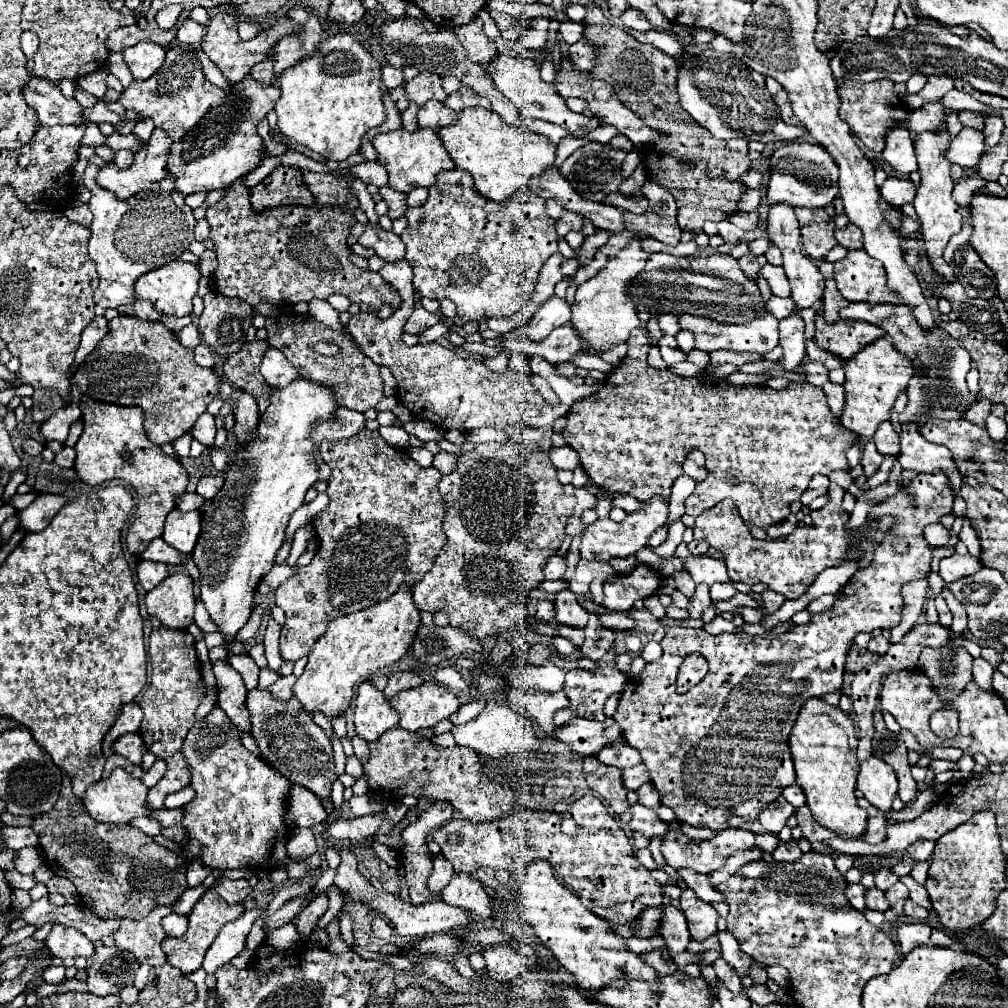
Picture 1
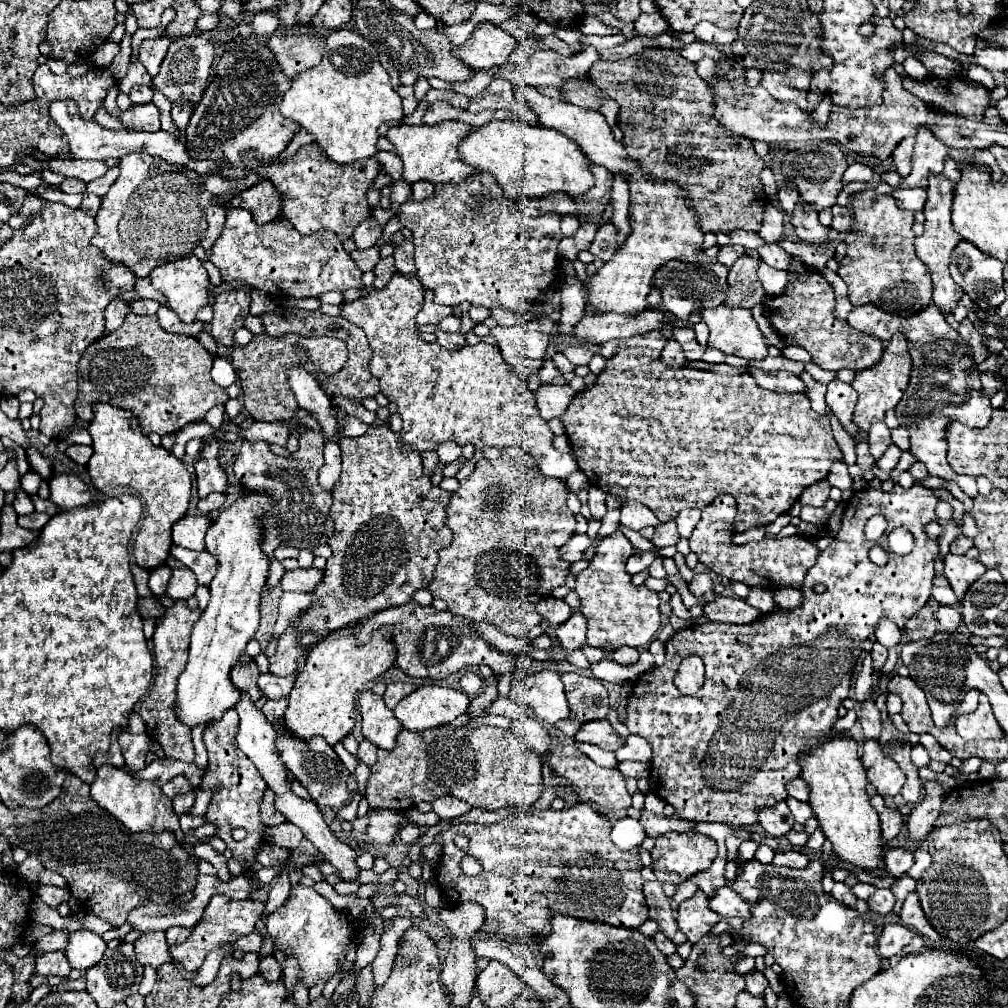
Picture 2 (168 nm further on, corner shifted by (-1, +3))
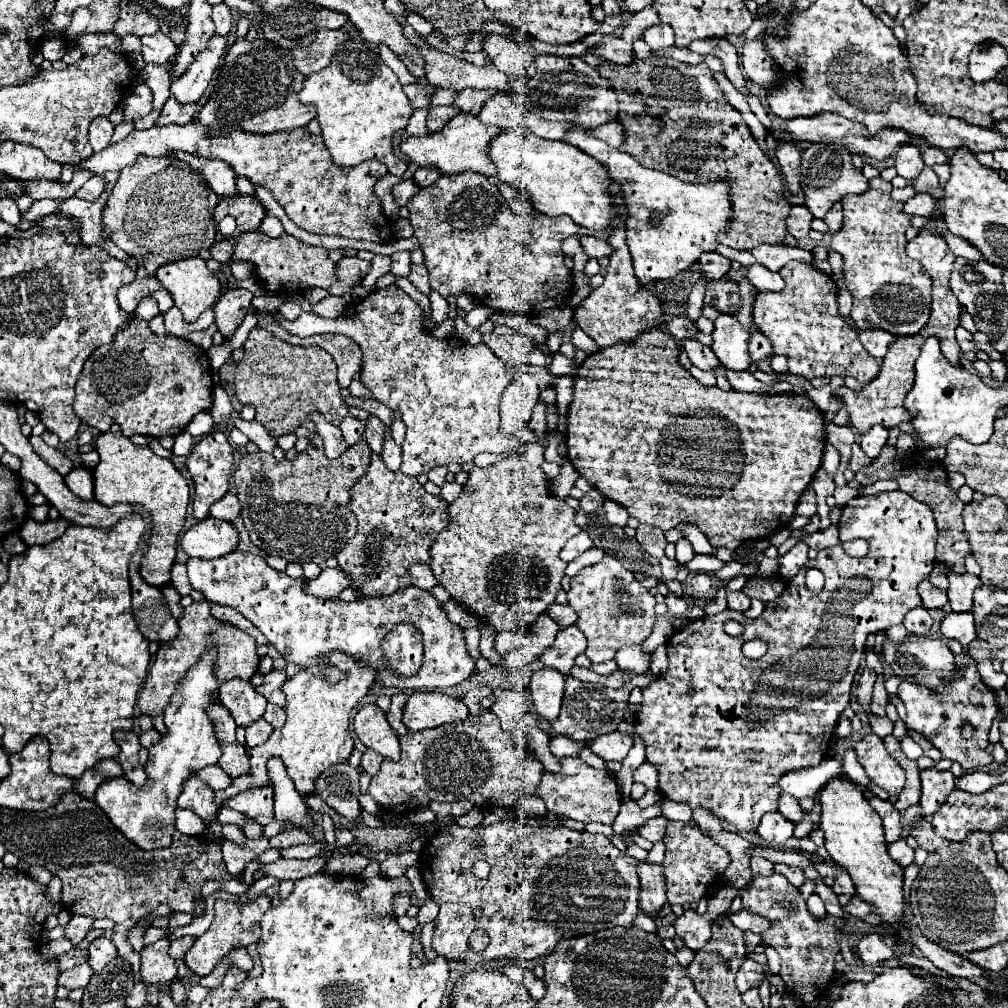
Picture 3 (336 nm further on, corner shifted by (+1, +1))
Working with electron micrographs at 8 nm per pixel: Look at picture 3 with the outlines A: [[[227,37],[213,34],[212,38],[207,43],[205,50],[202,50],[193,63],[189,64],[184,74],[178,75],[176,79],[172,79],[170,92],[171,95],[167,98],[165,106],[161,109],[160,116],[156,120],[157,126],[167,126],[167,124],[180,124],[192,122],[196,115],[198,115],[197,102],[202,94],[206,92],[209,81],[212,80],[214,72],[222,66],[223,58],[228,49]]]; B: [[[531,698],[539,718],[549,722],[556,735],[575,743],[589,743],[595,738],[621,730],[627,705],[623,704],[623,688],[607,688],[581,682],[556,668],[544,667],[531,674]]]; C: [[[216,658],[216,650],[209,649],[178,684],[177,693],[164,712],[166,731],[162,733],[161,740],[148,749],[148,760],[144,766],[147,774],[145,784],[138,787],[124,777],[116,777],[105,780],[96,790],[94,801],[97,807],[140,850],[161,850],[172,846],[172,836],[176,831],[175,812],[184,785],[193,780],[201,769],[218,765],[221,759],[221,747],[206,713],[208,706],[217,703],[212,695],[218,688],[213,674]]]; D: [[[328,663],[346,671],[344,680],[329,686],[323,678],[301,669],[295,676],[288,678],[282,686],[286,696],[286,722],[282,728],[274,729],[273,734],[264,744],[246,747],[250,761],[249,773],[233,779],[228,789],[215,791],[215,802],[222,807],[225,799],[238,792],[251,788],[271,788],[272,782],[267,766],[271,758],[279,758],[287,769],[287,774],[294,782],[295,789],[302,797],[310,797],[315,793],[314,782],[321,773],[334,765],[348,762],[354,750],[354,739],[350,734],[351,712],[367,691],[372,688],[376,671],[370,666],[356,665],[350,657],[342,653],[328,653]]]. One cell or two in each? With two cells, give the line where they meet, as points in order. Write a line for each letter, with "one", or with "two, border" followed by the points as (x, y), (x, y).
A: two, border (171, 95), (182, 102), (196, 103)
B: two, border (566, 675), (559, 712), (549, 722)
C: one
D: one

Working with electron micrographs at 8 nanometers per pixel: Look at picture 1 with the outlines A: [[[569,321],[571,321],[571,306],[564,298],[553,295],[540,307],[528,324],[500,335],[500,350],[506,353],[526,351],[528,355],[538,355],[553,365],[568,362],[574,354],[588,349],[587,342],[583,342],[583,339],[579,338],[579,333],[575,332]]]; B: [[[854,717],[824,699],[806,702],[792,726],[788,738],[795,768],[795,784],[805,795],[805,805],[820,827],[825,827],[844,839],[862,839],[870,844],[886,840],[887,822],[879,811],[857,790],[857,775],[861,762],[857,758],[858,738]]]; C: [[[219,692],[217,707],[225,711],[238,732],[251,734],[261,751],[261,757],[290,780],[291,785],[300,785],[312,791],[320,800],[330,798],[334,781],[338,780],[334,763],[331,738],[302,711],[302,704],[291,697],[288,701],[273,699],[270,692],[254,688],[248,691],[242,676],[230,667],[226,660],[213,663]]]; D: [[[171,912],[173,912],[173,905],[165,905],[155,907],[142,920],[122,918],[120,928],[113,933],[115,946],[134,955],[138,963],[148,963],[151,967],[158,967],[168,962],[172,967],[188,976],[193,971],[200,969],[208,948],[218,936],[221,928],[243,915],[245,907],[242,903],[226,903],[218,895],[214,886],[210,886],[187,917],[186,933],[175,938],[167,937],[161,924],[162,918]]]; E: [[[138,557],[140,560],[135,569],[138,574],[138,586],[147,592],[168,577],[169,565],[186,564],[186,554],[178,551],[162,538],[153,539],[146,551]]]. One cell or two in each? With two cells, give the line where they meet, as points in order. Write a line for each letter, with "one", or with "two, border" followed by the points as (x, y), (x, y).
A: two, border (568, 322), (554, 328), (545, 337), (537, 341), (529, 339), (501, 340)
B: two, border (859, 796), (856, 799), (857, 804), (865, 810), (867, 816), (865, 831), (858, 837)
C: two, border (248, 691), (245, 698), (245, 706), (249, 712), (251, 733)
D: two, border (166, 936), (160, 943), (160, 948), (167, 961)
E: two, border (140, 559), (159, 561), (168, 565)

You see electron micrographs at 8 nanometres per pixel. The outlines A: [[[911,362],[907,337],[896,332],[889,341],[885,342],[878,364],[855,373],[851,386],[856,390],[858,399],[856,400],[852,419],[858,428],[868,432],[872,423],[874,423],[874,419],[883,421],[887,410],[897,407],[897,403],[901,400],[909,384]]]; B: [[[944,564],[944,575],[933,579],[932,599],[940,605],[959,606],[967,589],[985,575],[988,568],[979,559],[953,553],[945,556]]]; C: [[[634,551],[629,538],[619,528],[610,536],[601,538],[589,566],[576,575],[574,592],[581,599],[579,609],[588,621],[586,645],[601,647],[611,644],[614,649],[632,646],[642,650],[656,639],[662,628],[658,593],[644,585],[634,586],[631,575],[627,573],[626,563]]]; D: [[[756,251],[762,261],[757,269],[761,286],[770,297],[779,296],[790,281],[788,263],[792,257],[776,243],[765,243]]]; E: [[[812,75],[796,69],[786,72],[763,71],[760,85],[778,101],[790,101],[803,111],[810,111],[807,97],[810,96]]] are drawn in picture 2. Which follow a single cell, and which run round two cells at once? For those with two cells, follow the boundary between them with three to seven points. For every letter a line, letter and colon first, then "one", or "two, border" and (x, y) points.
A: one
B: two, border (944, 574), (947, 583), (960, 600)
C: one
D: two, border (762, 263), (765, 262), (776, 269), (785, 269), (787, 271)
E: one

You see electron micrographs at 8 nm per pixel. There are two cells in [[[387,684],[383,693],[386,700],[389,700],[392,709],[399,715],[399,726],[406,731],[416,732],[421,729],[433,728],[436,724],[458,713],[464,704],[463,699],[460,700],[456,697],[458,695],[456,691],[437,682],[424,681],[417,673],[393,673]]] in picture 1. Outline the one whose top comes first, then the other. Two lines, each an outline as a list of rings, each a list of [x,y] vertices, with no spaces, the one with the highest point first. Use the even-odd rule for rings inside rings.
[[[398,672],[393,673],[388,679],[388,685],[384,689],[383,693],[386,700],[391,700],[394,695],[404,691],[405,689],[412,689],[413,687],[418,687],[422,684],[423,678],[421,678],[417,673],[412,672]]]
[[[423,681],[418,687],[400,691],[389,702],[399,715],[399,726],[416,732],[433,728],[458,713],[464,701],[456,695],[458,693],[447,686]]]

